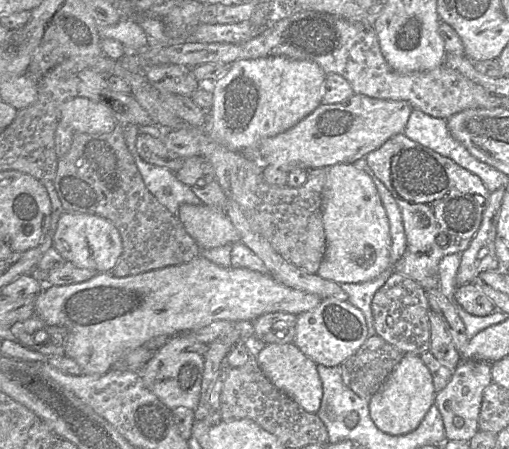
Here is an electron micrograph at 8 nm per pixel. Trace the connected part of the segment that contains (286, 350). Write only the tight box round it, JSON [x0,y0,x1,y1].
[255,343,322,414]

